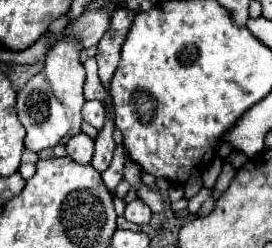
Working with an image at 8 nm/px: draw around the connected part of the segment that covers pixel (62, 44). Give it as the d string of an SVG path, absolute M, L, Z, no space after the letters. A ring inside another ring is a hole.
M64 38L56 42L48 54L46 64L40 74L36 74L32 80L26 82L26 86L18 92L18 118L26 128L24 144L32 152L40 152L44 148L66 144L74 134L80 132L82 124L82 104L84 100L84 80L86 72L80 62L82 44L74 38Z

